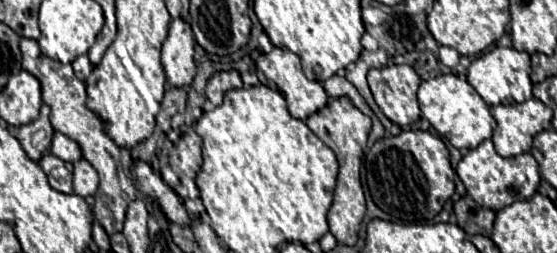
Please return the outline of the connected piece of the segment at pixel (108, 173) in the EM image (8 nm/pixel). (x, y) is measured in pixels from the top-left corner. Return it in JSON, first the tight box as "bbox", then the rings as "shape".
{"bbox":[19,38,137,234],"shape":[[[21,38],[19,46],[21,46],[21,54],[23,54],[23,70],[31,72],[41,82],[43,102],[51,106],[53,128],[57,132],[69,136],[71,140],[75,140],[83,150],[85,160],[99,174],[99,190],[95,192],[95,218],[97,218],[97,222],[105,228],[107,234],[121,232],[127,206],[137,198],[137,190],[135,190],[135,184],[131,182],[131,176],[127,174],[127,168],[121,162],[121,148],[109,138],[99,116],[93,110],[89,110],[89,106],[87,106],[85,82],[75,78],[71,64],[61,64],[61,62],[47,58],[39,50],[37,40]]]}

